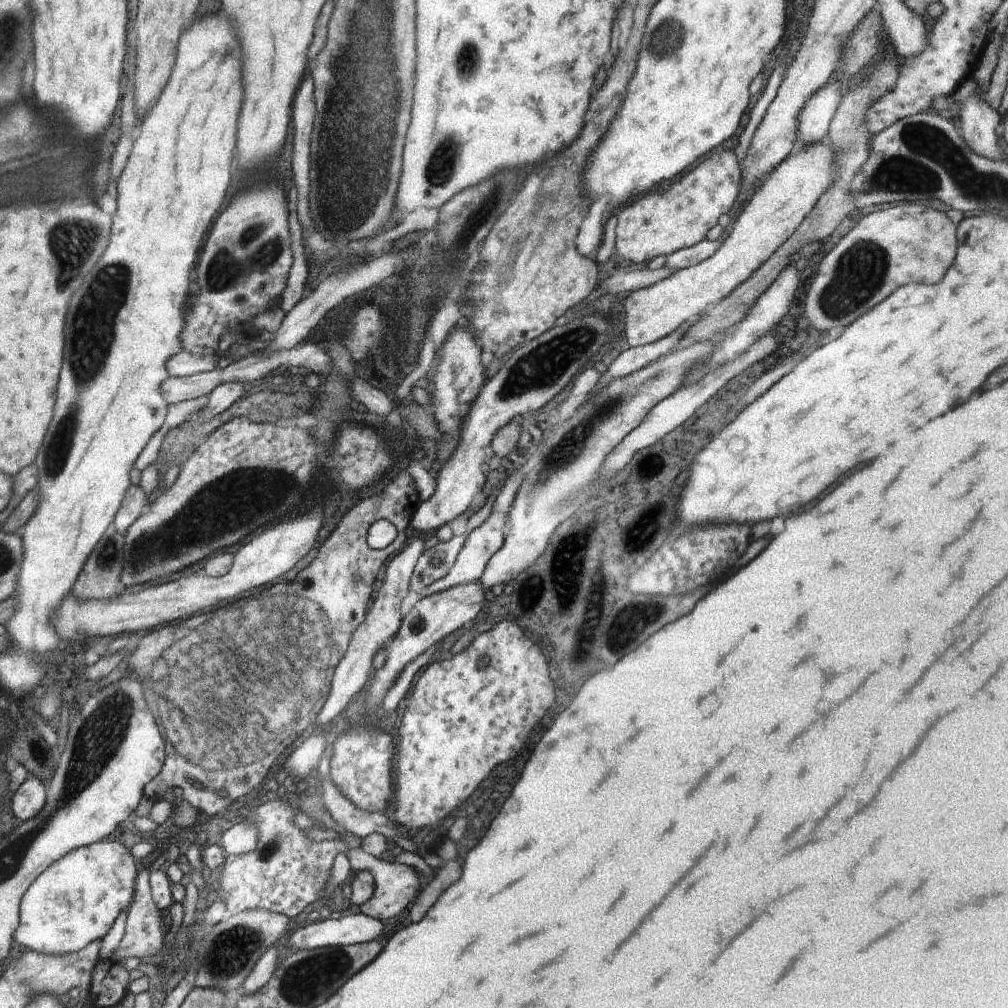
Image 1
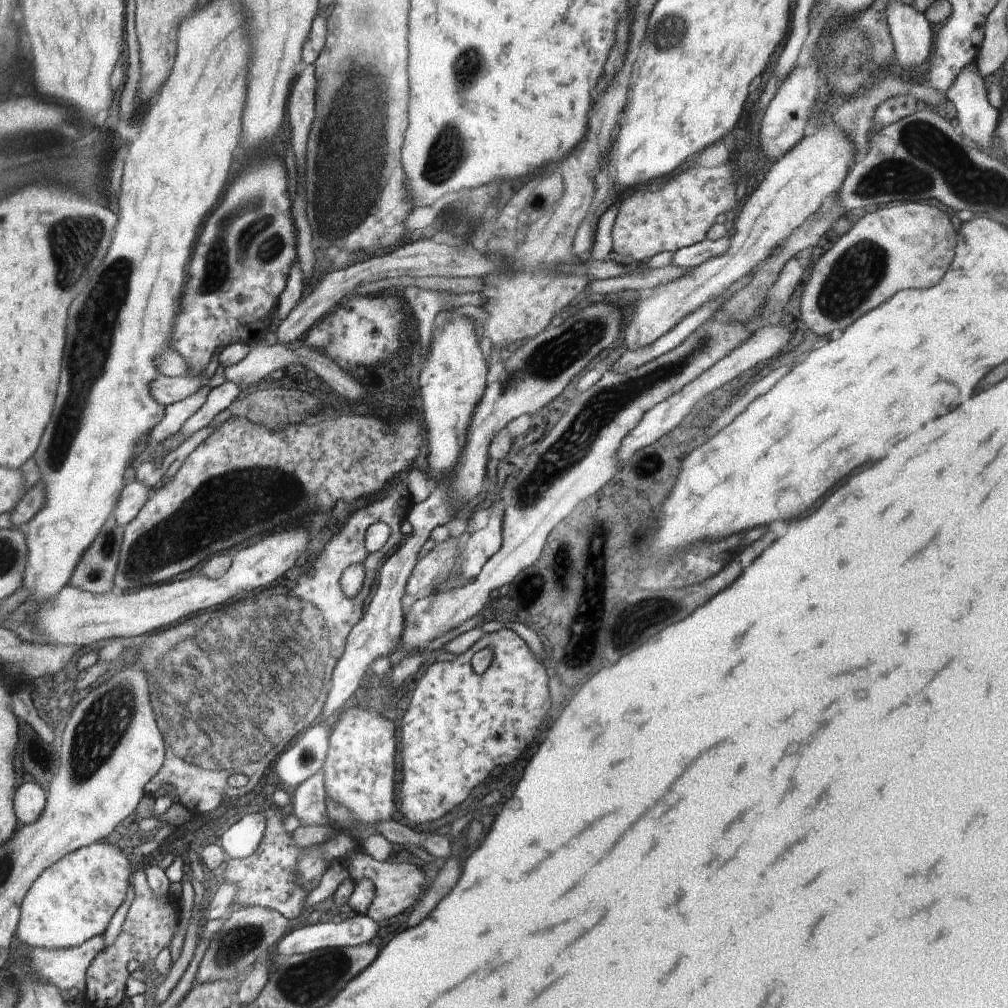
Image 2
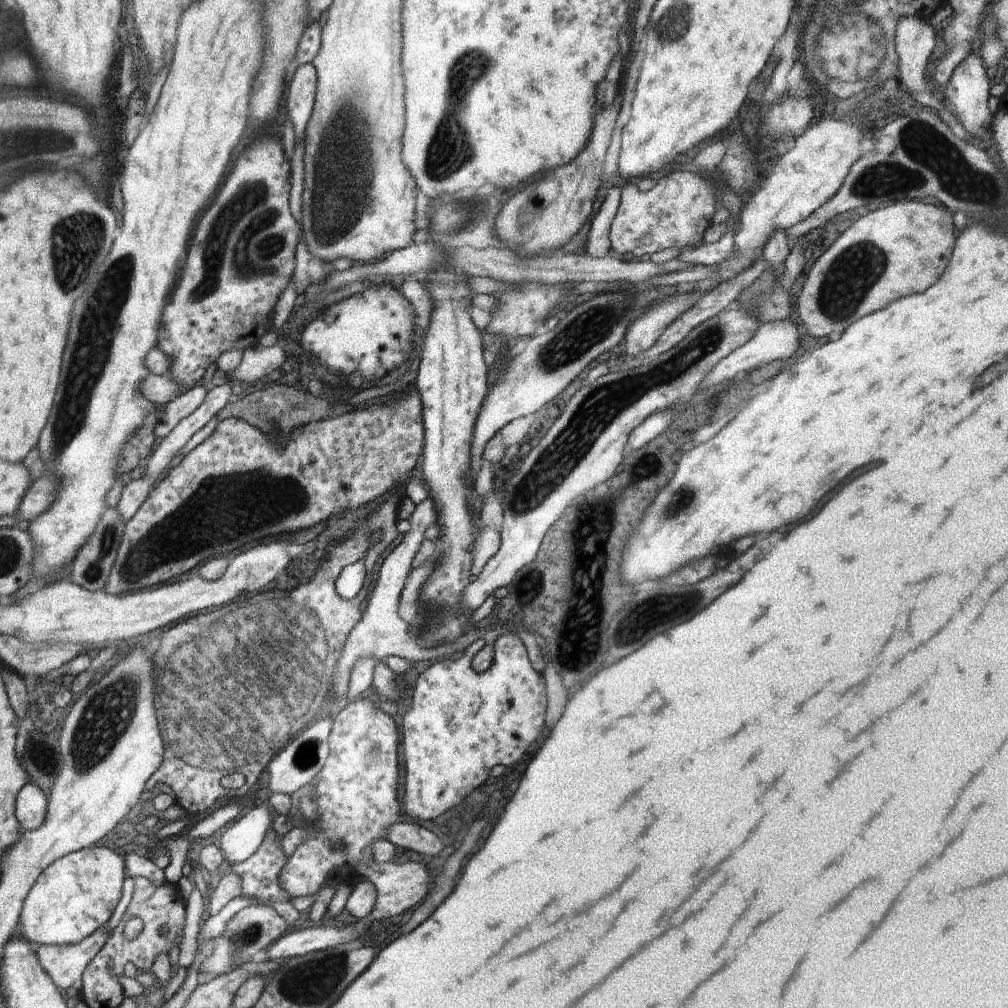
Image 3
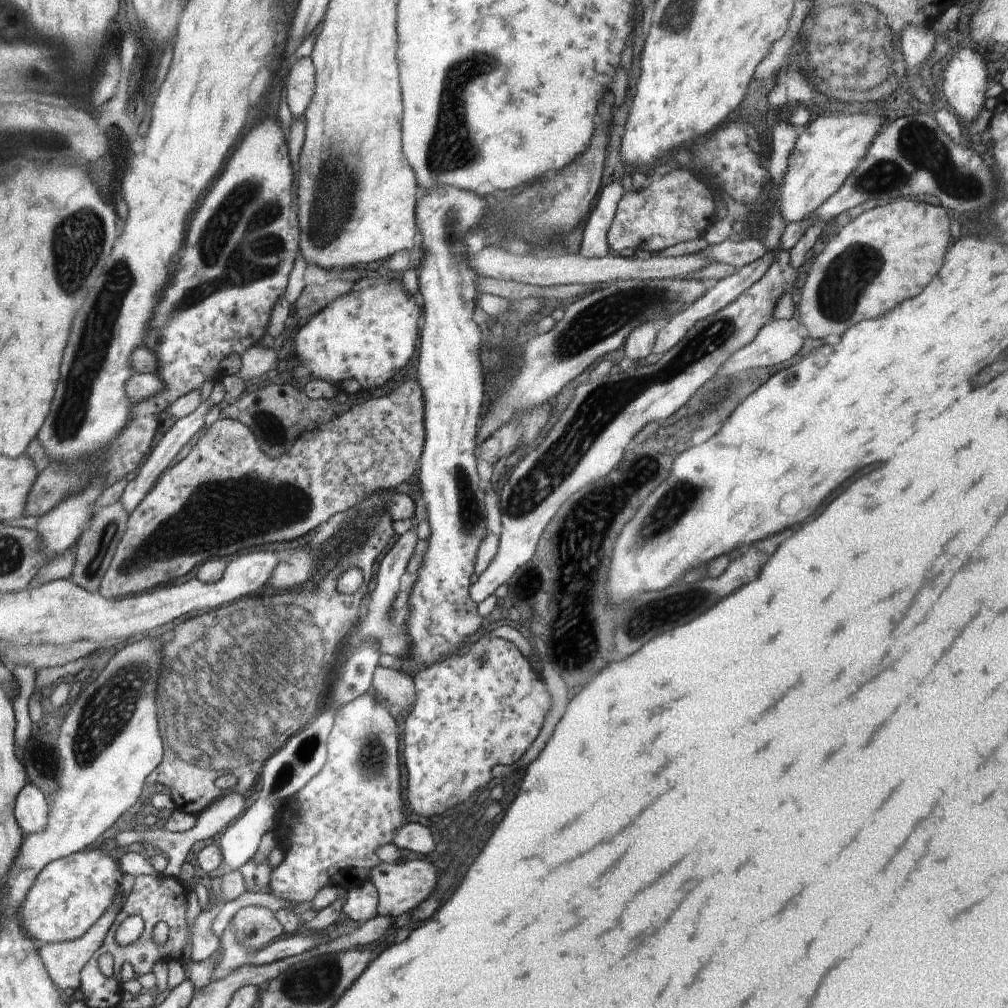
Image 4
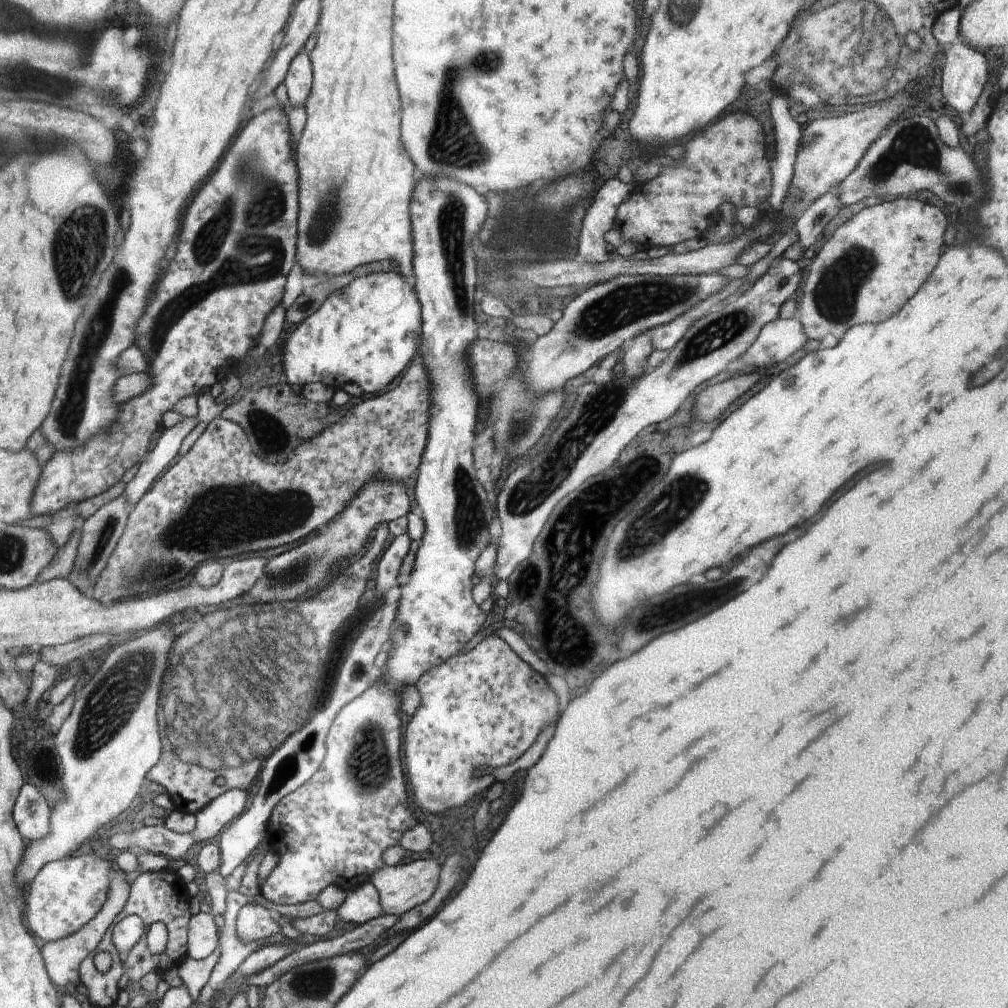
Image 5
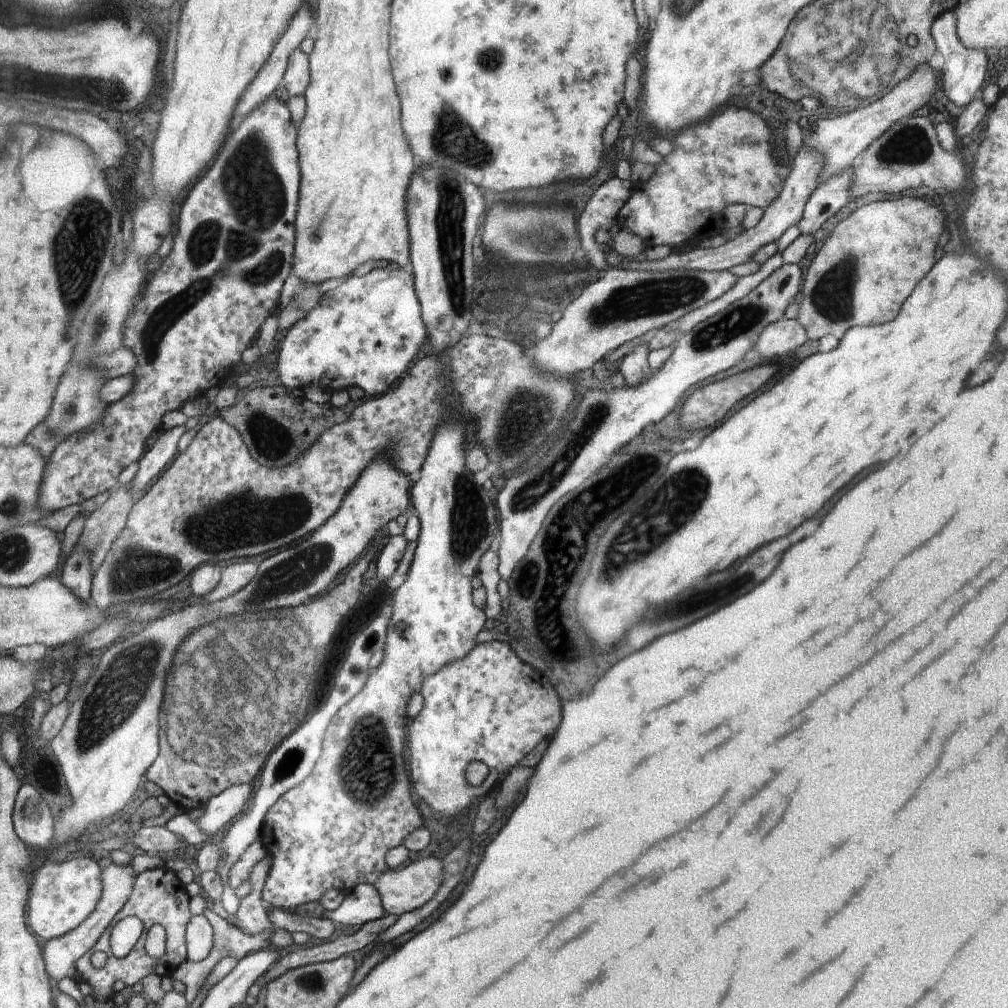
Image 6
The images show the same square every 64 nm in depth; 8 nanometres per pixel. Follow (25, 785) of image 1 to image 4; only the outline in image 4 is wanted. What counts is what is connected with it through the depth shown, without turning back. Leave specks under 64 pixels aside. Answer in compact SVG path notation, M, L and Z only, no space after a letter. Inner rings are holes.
M33 783L21 790L15 814L19 826L27 835L47 829L49 806L42 792Z

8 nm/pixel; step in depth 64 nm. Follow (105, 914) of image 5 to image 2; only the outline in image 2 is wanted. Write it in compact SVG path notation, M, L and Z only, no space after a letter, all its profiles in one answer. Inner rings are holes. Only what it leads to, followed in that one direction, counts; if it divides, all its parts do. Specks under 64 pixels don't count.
M98 935L73 949L34 947L28 955L28 960L31 969L39 977L58 986L59 989L70 991L70 988L78 988L77 992L84 992L86 971L102 949L103 935Z

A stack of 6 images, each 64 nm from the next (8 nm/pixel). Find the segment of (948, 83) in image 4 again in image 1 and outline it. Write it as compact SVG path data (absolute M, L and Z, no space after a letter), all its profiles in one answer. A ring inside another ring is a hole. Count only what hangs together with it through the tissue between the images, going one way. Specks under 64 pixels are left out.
M973 76L966 78L950 96L960 108L961 137L973 153L989 159L1000 158L998 132L1003 116L993 109L983 97Z

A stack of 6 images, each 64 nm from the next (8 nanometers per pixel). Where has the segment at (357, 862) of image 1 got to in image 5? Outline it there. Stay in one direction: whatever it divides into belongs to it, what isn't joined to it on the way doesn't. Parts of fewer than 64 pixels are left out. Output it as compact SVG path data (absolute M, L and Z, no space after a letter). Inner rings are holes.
M418 859L410 864L397 864L396 866L385 864L373 874L371 880L378 891L383 914L401 917L405 912L426 902L432 893L438 891L440 873L441 866L438 865L436 859Z

